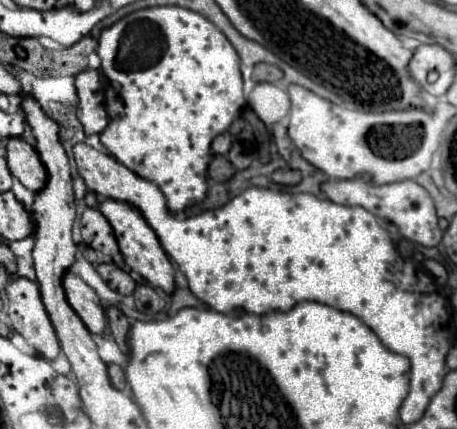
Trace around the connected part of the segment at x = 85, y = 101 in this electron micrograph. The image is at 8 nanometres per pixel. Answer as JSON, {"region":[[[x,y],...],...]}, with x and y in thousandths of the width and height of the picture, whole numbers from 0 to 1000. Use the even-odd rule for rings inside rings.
{"region":[[[186,163],[164,177],[173,219],[168,275],[182,289],[186,312],[217,312],[239,289],[239,270],[225,242],[225,177],[217,163]]]}

